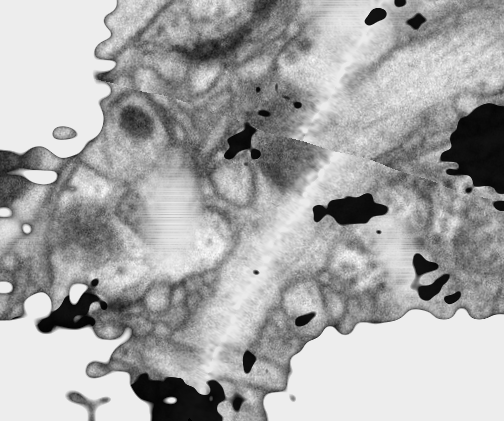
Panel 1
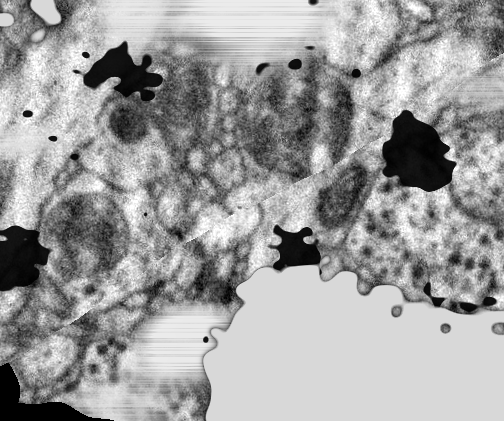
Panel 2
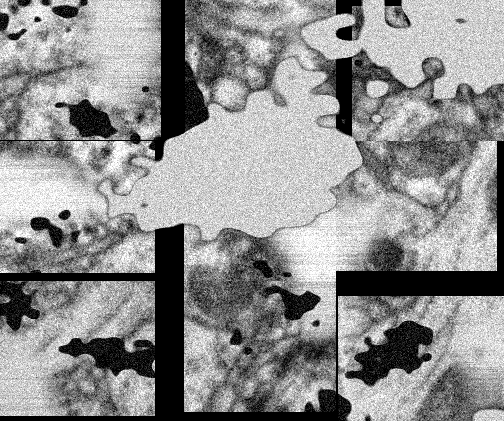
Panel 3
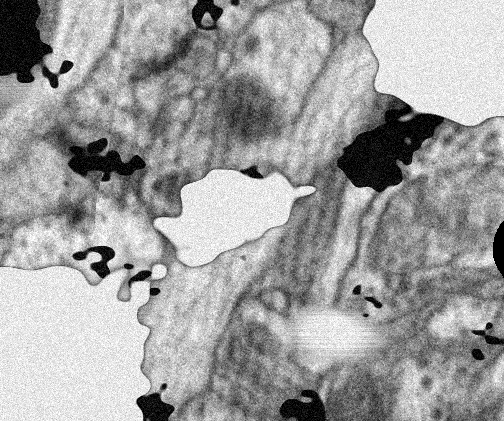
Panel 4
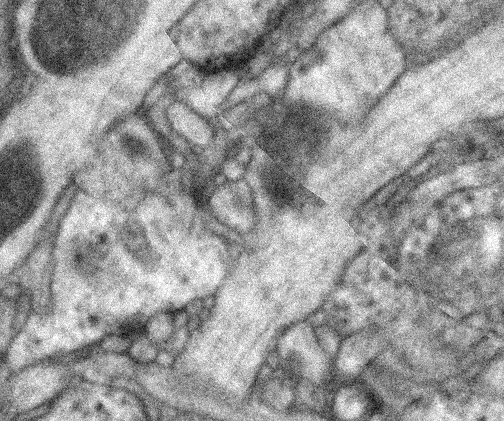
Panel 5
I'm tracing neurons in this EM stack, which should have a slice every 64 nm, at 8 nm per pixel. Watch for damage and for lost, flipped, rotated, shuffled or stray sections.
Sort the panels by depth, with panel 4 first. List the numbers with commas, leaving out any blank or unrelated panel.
4, 5, 1, 3, 2

